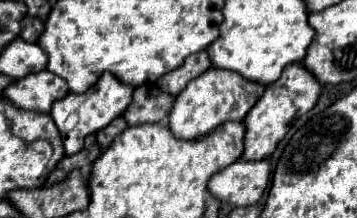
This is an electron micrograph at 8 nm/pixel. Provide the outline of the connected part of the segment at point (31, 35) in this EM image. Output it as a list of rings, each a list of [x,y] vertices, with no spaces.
[[[25,16],[23,30],[21,30],[21,38],[25,38],[27,42],[37,42],[37,38],[39,38],[41,32],[43,32],[43,22],[39,18]]]

